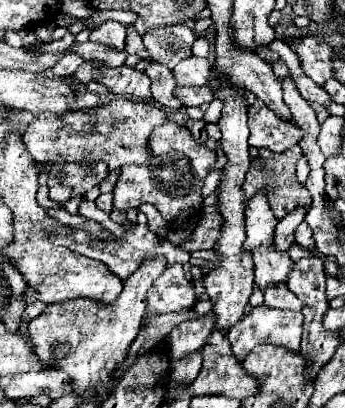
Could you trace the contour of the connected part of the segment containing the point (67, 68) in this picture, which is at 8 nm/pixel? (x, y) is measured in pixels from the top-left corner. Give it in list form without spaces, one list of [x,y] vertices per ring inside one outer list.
[[[65,52],[63,58],[57,60],[57,64],[51,68],[51,74],[57,76],[57,78],[67,78],[67,76],[71,76],[83,62],[85,62],[85,60],[83,60],[79,54],[75,54],[75,52]]]

